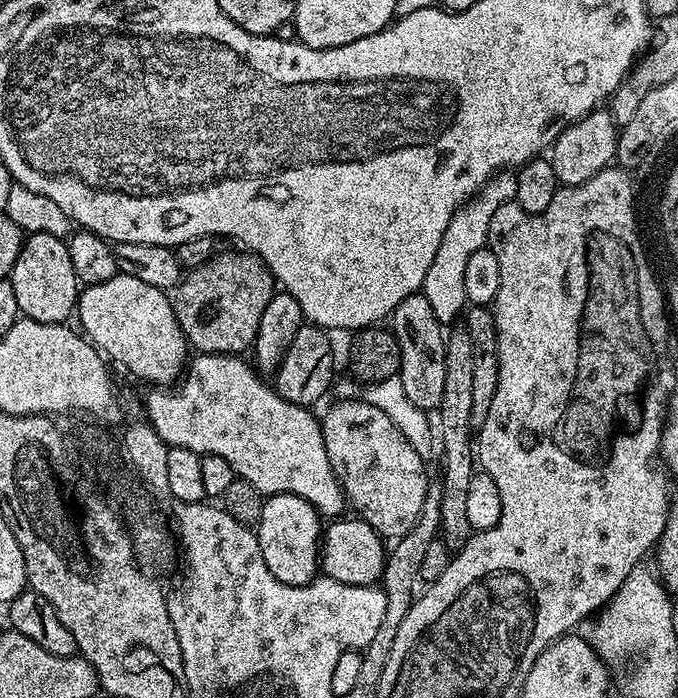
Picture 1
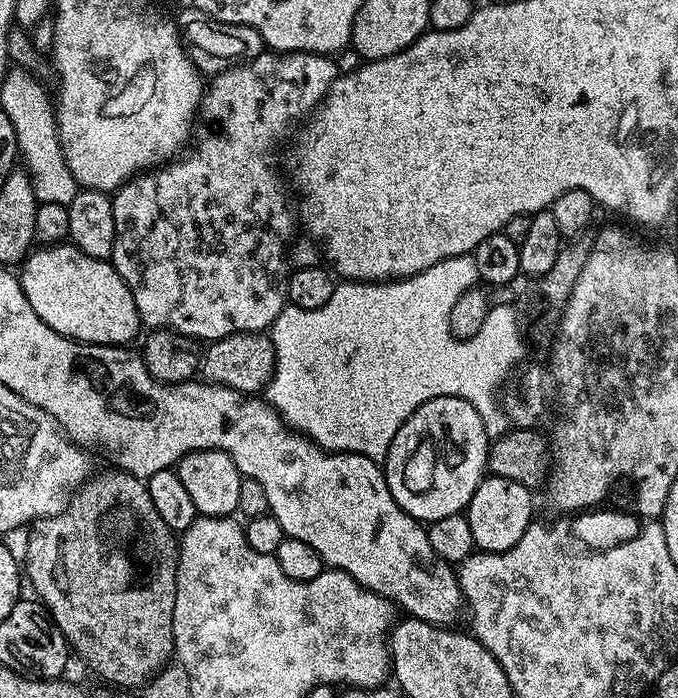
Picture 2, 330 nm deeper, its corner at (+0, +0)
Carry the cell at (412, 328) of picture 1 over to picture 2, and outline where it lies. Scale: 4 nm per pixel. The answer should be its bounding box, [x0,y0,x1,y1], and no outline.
[382,396,489,522]

